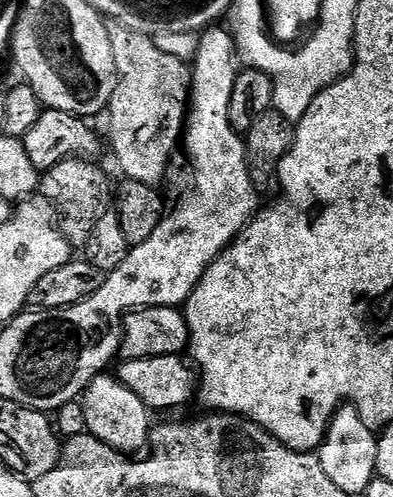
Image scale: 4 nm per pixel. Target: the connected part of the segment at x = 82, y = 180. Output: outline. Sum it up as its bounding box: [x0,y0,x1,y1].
[40,158,112,246]

